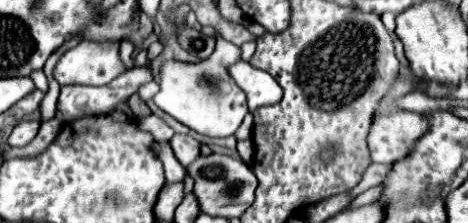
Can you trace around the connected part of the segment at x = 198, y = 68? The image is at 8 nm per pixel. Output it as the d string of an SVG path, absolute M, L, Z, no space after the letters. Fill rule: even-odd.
M217 37L214 53L200 63L180 63L166 61L160 69L160 91L154 97L154 103L178 119L182 125L190 127L196 133L208 137L228 137L240 127L244 115L248 113L244 91L230 79L226 67L241 59L241 49Z

